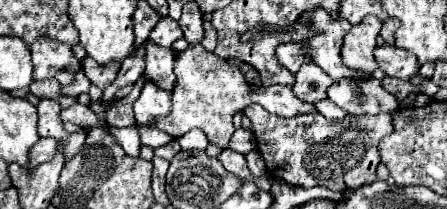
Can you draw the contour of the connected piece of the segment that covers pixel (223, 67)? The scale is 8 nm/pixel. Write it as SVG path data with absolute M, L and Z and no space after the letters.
M202 44L190 46L188 50L176 54L174 74L176 84L172 88L172 110L168 116L154 120L154 126L158 130L170 134L172 138L180 138L186 132L200 128L208 136L210 144L216 144L218 148L226 148L234 134L232 118L236 112L244 110L248 104L258 102L268 112L284 116L284 118L292 118L296 114L316 110L312 104L298 100L294 96L294 92L290 92L290 86L274 84L274 86L260 86L258 90L254 90L246 82L246 78L238 66L232 66L226 58L220 58L214 52L208 52Z

